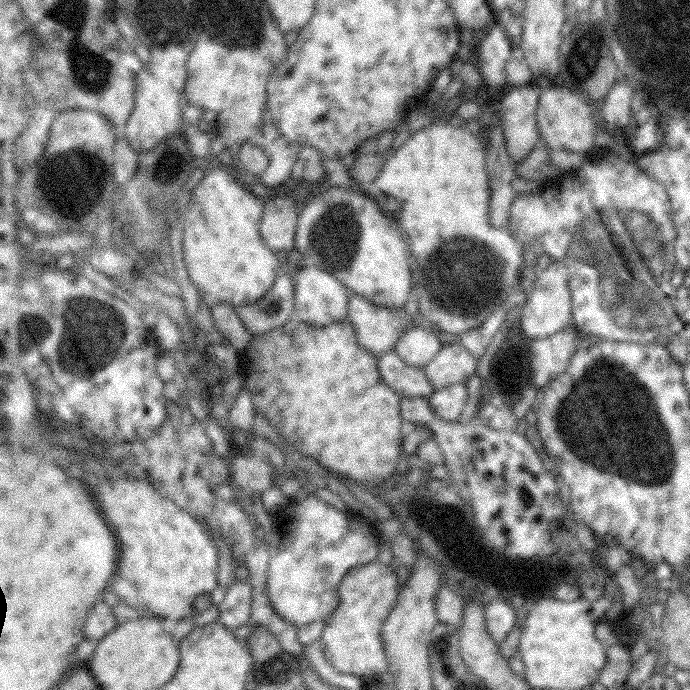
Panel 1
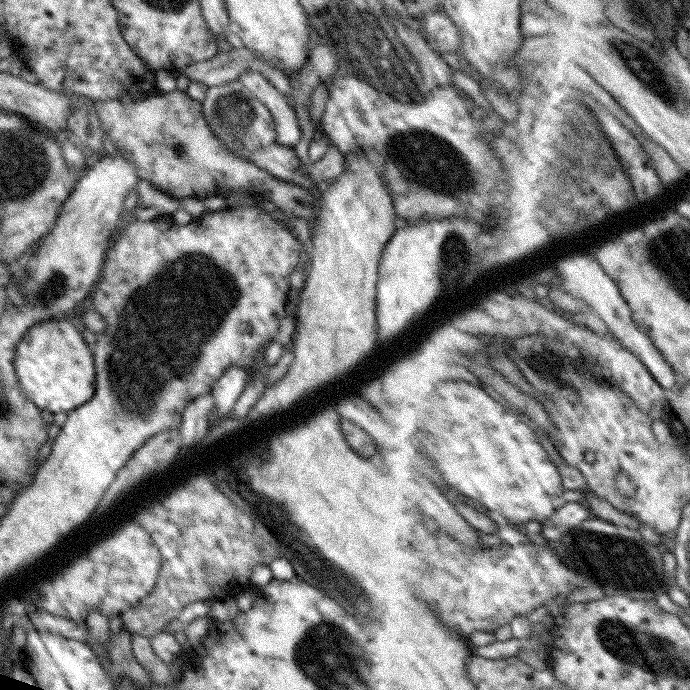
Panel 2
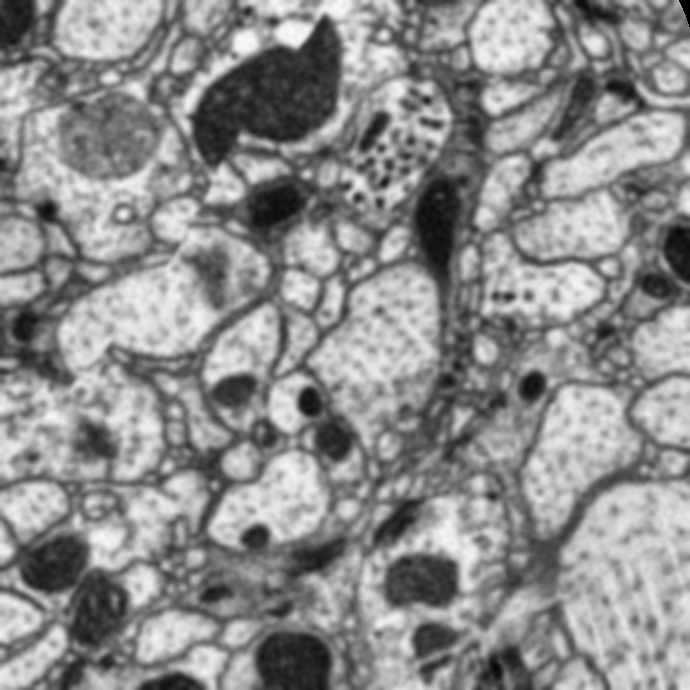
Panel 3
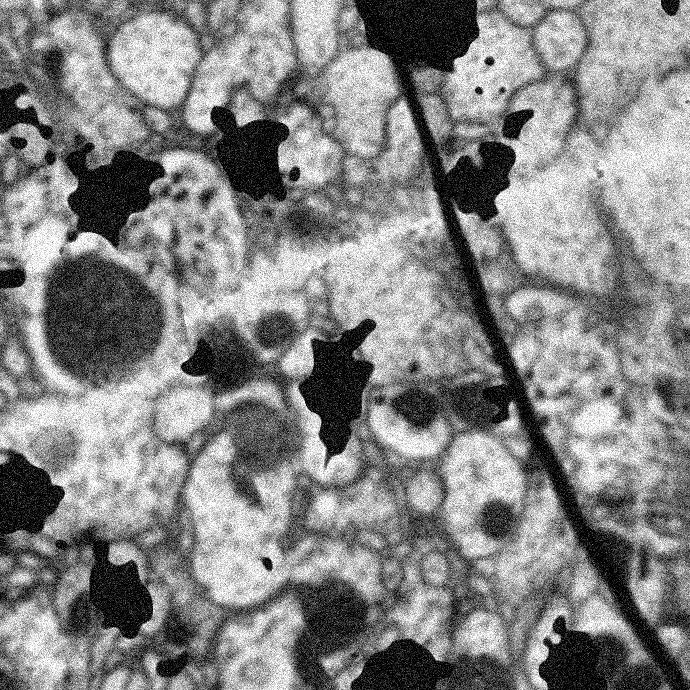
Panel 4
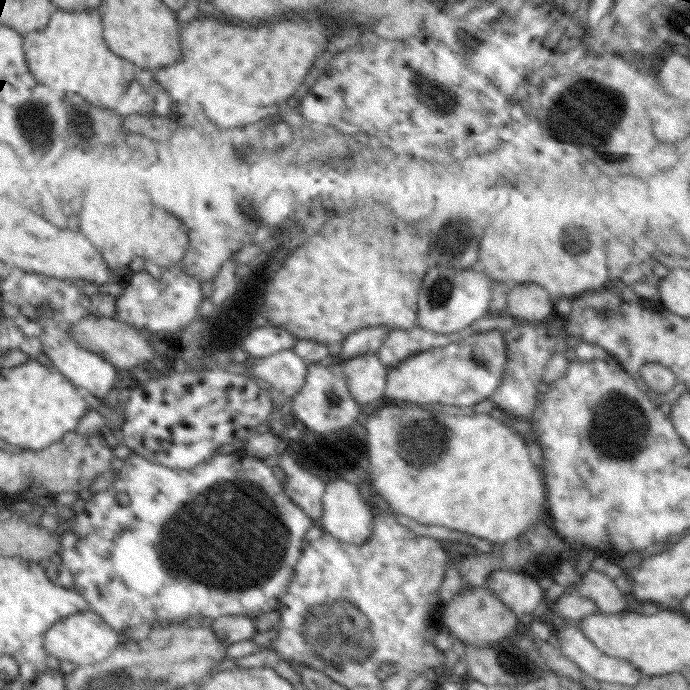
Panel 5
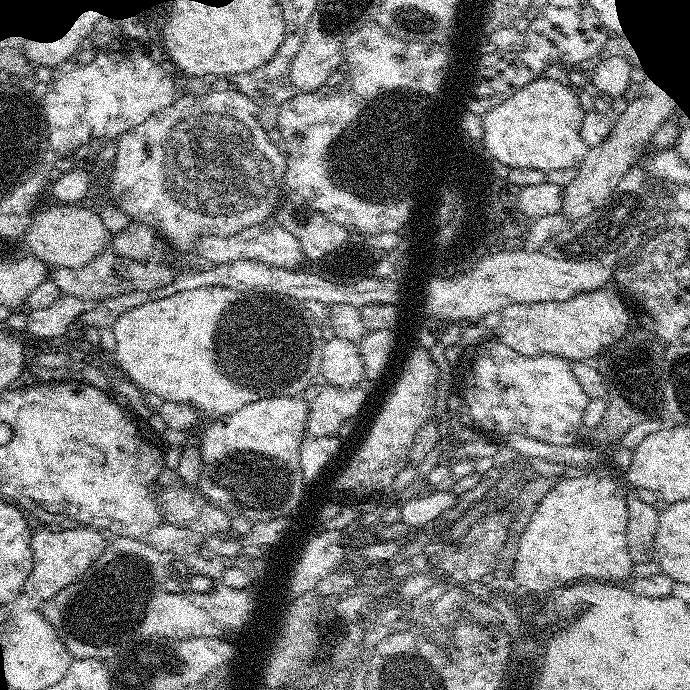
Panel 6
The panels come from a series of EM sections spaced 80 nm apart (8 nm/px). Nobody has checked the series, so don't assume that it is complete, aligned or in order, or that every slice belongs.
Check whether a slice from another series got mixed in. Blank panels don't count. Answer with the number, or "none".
2

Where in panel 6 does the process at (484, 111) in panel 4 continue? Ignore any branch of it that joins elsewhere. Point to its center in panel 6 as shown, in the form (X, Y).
(681, 463)

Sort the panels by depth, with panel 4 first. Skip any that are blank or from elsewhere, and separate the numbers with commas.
4, 5, 3, 1, 6

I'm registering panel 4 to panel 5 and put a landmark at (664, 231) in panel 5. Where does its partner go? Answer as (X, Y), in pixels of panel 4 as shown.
(527, 600)

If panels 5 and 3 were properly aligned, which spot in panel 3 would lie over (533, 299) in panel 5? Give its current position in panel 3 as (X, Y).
(244, 471)

